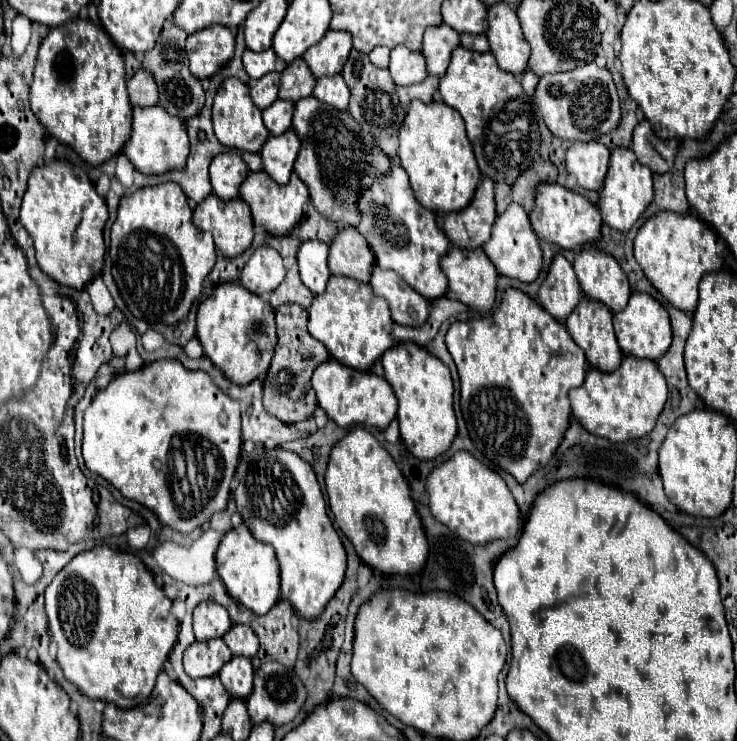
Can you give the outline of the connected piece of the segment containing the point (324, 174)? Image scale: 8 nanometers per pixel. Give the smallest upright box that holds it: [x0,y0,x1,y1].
[293,96,387,226]

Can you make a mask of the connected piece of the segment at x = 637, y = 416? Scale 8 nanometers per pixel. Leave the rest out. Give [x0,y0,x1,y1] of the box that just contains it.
[569,356,667,442]

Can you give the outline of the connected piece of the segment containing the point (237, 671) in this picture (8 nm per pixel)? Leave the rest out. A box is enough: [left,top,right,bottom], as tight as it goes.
[219,656,253,698]

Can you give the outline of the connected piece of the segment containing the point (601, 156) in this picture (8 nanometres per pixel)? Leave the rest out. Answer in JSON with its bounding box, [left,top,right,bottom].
[565,142,609,190]

